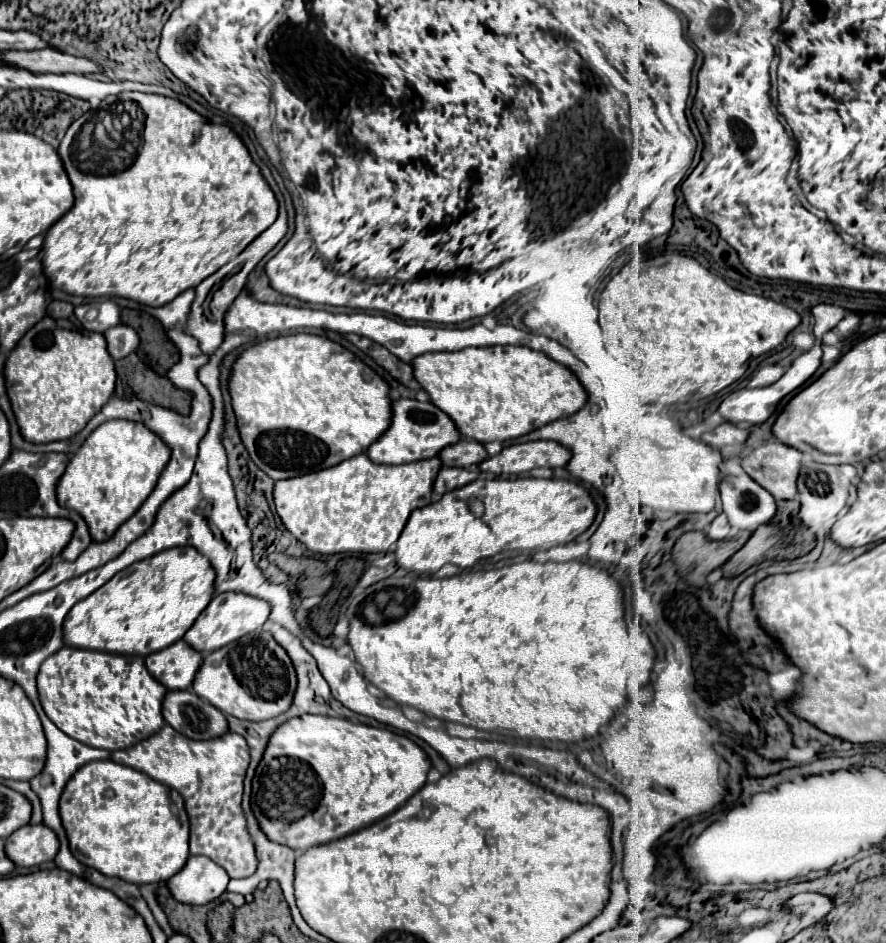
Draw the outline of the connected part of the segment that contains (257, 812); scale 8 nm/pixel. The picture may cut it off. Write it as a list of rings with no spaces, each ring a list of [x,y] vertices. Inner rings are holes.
[[[306,714],[278,726],[270,736],[266,752],[256,768],[250,806],[260,830],[270,836],[272,842],[304,852],[386,818],[426,784],[428,770],[428,756],[406,736],[394,734],[388,728],[352,724],[344,718]]]

